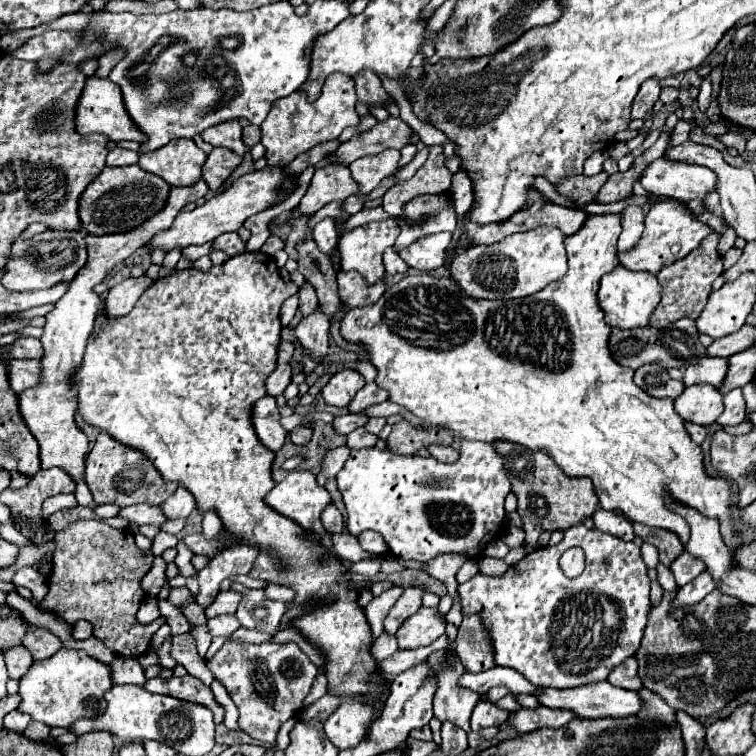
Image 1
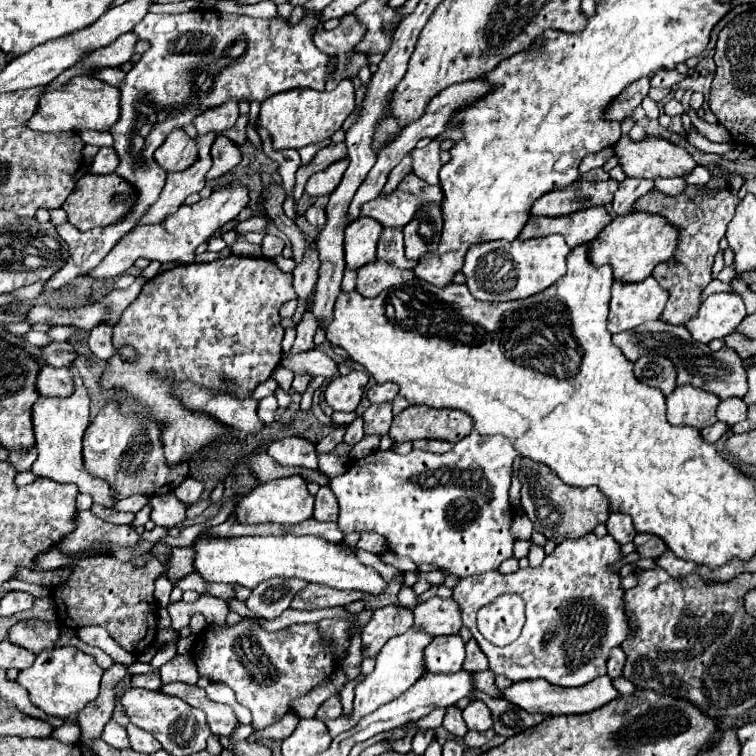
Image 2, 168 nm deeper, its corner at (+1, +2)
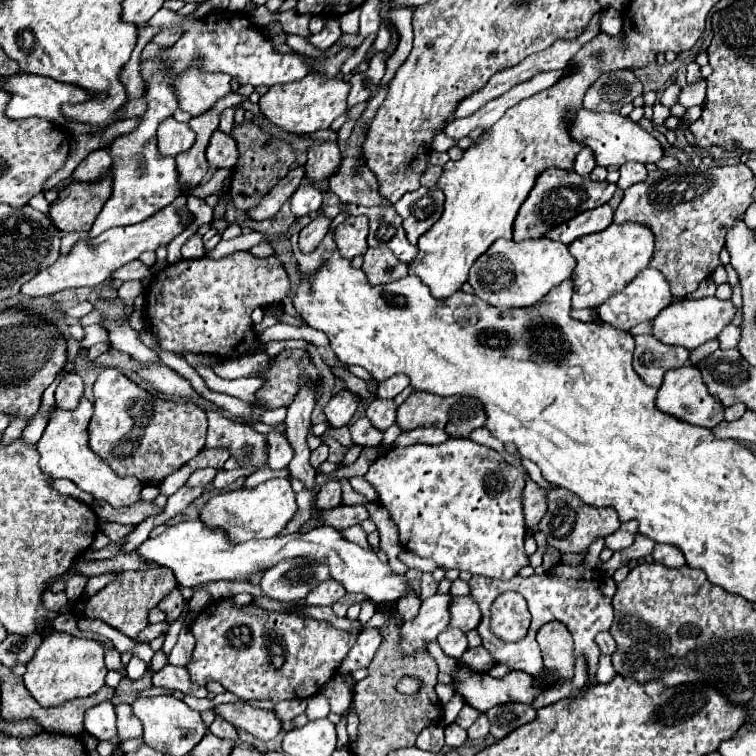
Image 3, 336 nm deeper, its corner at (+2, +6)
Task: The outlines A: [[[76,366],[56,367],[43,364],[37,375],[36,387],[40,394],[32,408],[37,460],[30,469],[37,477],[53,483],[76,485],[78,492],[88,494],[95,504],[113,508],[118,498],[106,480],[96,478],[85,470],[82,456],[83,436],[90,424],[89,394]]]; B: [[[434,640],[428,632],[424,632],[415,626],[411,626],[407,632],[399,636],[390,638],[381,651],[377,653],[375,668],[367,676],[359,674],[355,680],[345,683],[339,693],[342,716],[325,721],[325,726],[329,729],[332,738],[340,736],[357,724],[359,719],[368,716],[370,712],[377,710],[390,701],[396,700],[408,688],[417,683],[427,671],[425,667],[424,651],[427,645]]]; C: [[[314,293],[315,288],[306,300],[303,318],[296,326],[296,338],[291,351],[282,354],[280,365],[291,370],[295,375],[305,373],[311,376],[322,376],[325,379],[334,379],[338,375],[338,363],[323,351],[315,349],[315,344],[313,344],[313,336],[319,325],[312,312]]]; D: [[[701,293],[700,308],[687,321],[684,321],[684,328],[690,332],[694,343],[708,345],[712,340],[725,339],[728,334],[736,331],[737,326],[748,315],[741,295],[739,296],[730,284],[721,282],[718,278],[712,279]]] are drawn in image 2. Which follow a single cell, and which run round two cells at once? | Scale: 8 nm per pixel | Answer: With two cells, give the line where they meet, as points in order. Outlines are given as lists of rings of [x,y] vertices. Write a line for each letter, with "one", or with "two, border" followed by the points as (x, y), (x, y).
A: two, border (67, 367), (73, 378), (74, 387), (72, 393), (63, 398), (52, 396), (40, 397)
B: two, border (365, 677), (353, 688), (353, 711), (349, 716), (342, 715)
C: two, border (314, 349), (289, 355), (282, 359)
D: two, border (736, 293), (711, 293), (700, 303)

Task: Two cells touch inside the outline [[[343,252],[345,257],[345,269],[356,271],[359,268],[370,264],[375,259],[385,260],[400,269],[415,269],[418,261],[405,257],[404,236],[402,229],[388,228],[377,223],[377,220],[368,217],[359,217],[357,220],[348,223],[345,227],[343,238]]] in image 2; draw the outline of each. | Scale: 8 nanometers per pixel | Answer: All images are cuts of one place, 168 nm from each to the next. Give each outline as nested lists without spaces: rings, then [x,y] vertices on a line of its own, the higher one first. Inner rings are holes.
[[[359,217],[348,223],[343,238],[345,269],[356,271],[375,261],[378,237],[383,227],[368,217]]]
[[[383,227],[376,246],[376,259],[385,260],[400,269],[415,269],[418,261],[405,257],[402,229]]]

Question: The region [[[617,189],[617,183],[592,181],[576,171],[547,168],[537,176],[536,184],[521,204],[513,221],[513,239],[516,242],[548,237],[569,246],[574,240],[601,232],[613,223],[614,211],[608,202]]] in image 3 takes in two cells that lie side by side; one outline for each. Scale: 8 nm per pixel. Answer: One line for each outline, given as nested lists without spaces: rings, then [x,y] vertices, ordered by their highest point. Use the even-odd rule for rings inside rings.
[[[547,168],[537,176],[536,184],[525,202],[521,204],[517,212],[516,220],[513,221],[513,239],[516,242],[527,239],[539,239],[544,237],[547,230],[551,230],[562,223],[566,223],[580,212],[607,204],[612,199],[617,189],[617,183],[592,181],[589,176],[578,174],[576,171]]]
[[[602,204],[600,207],[591,208],[588,211],[580,212],[566,223],[562,223],[551,230],[547,230],[544,237],[569,246],[574,240],[601,232],[613,223],[614,211],[609,204]]]

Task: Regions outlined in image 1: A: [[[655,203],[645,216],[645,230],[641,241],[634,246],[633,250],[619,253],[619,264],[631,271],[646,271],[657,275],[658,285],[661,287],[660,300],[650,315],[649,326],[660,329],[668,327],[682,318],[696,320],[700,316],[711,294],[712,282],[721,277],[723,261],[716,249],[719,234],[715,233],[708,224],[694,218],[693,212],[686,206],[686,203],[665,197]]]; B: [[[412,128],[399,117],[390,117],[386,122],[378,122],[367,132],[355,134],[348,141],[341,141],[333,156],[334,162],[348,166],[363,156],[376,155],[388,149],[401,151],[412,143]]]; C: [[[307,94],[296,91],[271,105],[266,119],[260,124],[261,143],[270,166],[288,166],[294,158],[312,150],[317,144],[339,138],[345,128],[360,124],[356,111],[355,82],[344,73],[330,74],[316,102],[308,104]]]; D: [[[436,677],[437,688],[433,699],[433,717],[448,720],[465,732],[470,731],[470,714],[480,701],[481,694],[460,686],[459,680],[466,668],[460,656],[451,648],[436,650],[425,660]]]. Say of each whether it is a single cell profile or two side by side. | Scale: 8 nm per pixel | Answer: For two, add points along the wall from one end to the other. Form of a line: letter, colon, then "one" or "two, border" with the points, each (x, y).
A: two, border (715, 233), (712, 233), (695, 249), (680, 259), (666, 265), (657, 275)
B: one
C: one
D: one

